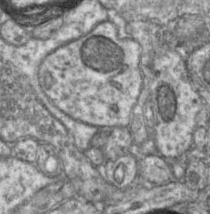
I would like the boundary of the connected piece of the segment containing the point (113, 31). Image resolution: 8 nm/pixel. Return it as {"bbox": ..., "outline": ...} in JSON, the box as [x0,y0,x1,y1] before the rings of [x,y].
{"bbox":[38,20,142,127],"outline":[[[111,20],[99,23],[87,35],[69,42],[45,57],[39,66],[38,80],[44,94],[71,118],[96,127],[128,127],[131,112],[142,88],[141,46],[124,35]]]}

